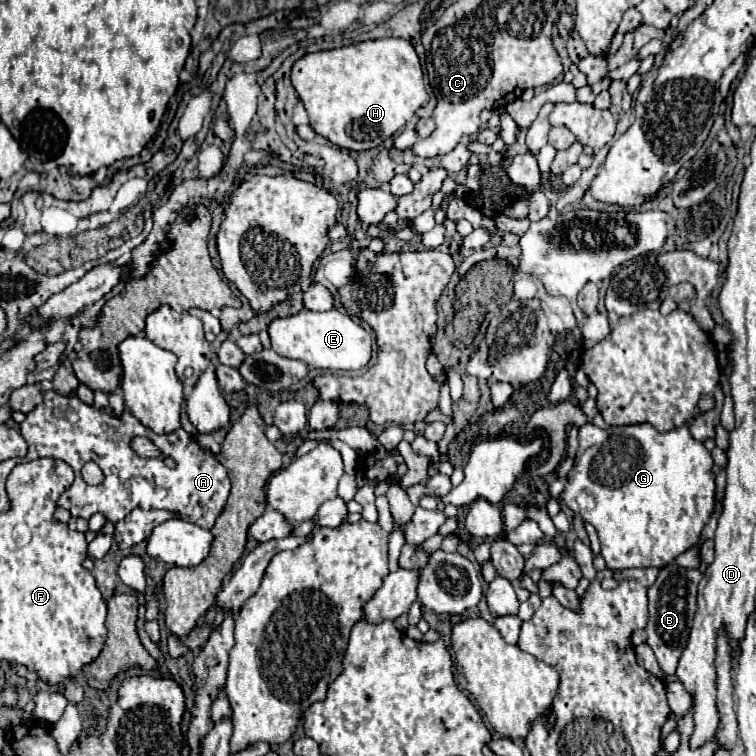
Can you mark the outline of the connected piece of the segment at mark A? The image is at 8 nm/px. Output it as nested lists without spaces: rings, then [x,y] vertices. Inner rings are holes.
[[[53,389],[43,395],[41,405],[27,413],[19,429],[29,445],[25,461],[53,457],[73,467],[75,481],[59,499],[59,505],[69,509],[73,517],[89,519],[93,513],[103,513],[105,519],[117,523],[135,507],[165,509],[189,523],[211,529],[227,503],[231,483],[225,467],[215,459],[213,453],[207,457],[207,453],[197,445],[195,437],[185,429],[157,435],[137,421],[127,409],[119,417],[111,407],[97,409],[95,405],[83,403],[77,395],[59,395]],[[133,435],[149,437],[165,455],[177,461],[177,467],[169,469],[163,459],[139,457],[129,445]],[[85,461],[95,461],[103,469],[105,481],[101,485],[91,487],[81,479],[81,467]]]

